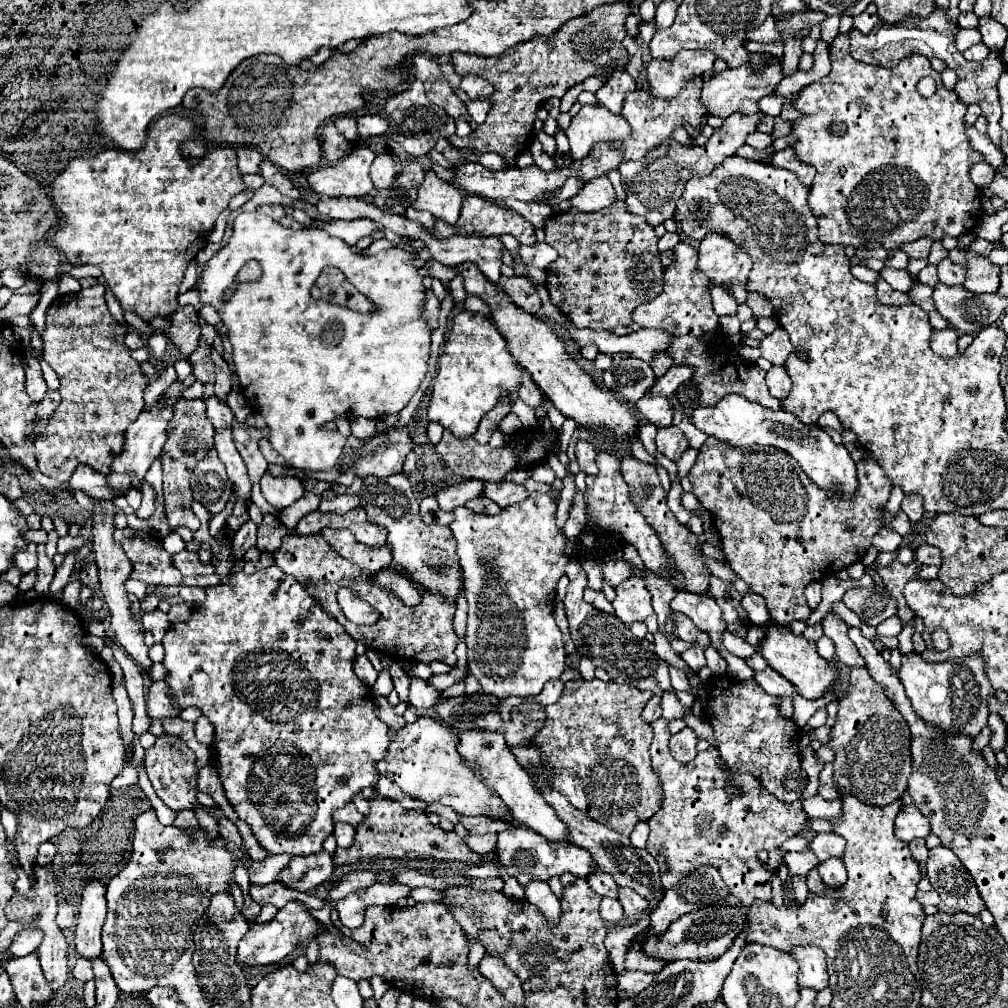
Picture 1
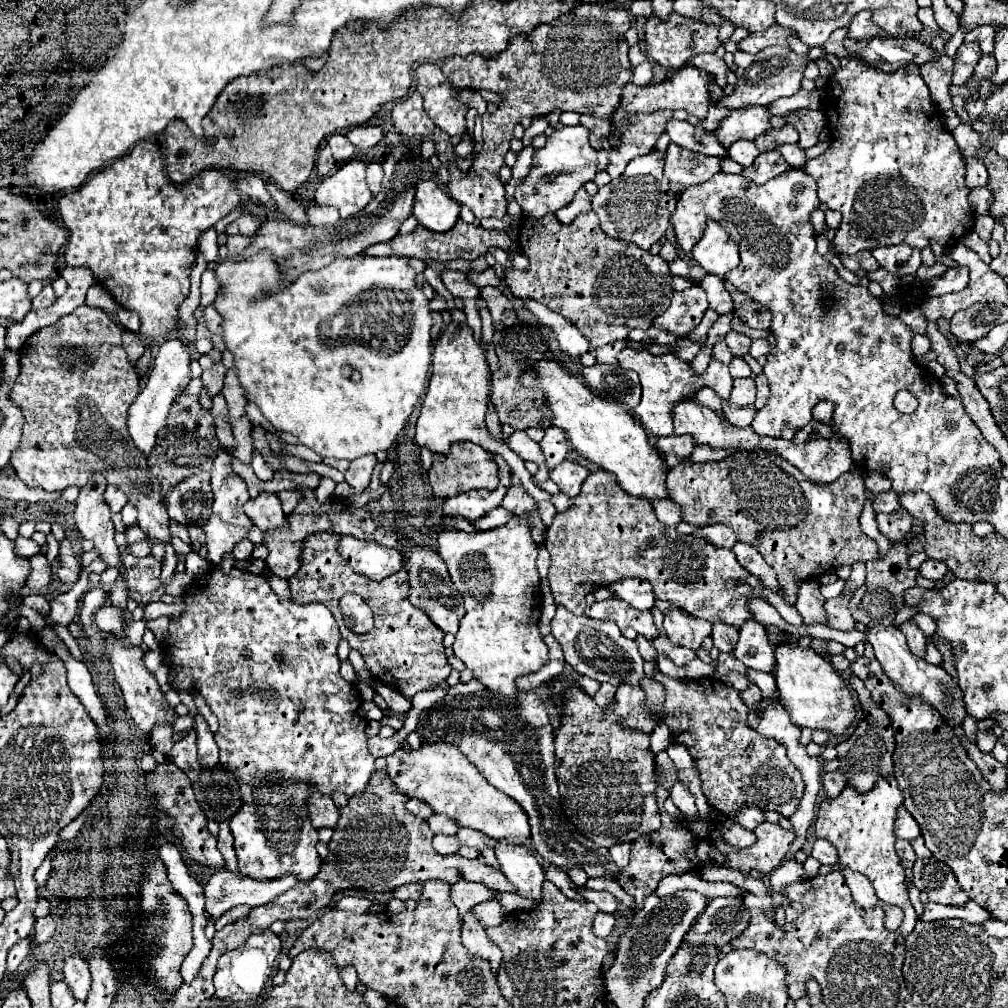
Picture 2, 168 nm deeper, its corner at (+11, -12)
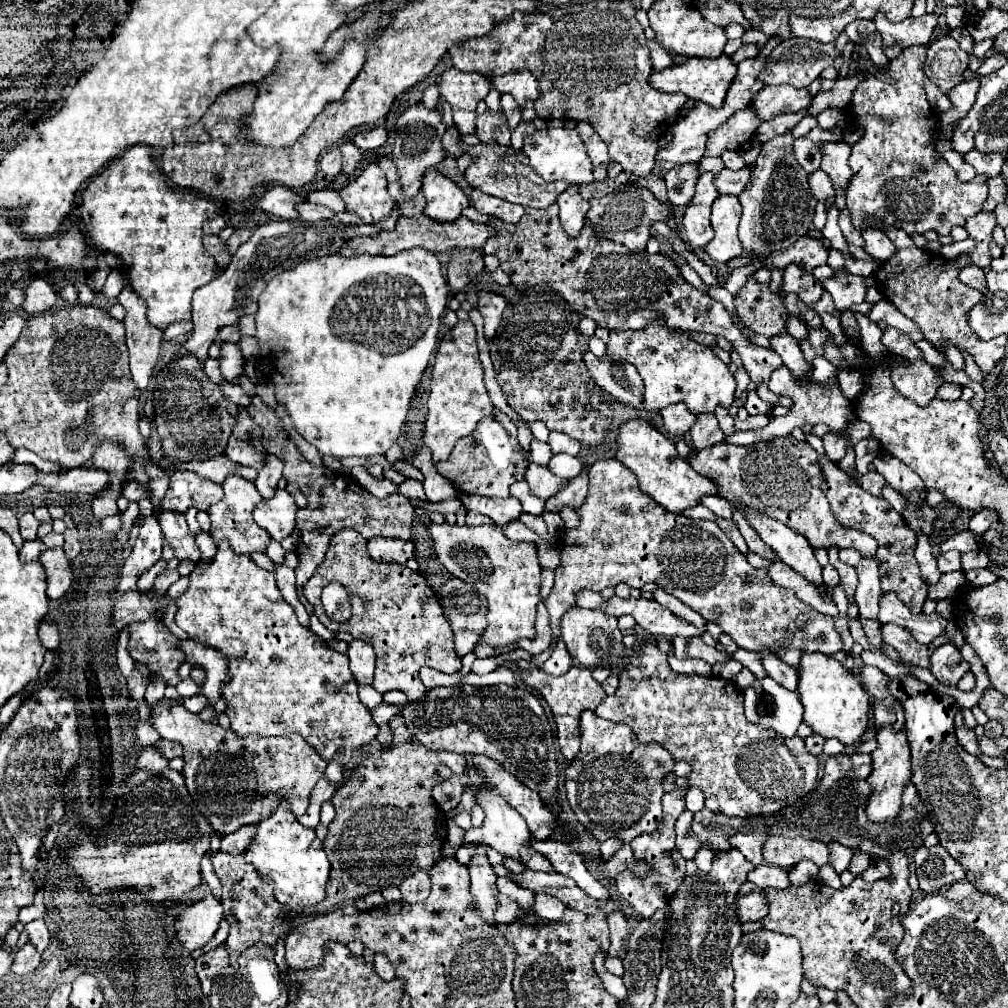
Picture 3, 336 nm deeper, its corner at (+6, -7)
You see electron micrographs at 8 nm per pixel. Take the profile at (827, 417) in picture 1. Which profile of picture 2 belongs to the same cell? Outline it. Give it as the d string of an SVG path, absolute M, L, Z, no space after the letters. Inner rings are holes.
M822 400L822 402L814 408L812 416L814 416L816 420L820 420L820 422L828 422L828 420L832 418L832 412L834 412L834 406L832 406L828 400Z

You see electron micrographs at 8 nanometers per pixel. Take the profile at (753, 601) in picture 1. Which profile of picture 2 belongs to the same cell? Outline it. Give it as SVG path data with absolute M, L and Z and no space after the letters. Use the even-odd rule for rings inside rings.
M748 620L740 630L740 640L734 648L734 656L748 668L772 674L776 668L776 656L772 656L772 644L760 622Z

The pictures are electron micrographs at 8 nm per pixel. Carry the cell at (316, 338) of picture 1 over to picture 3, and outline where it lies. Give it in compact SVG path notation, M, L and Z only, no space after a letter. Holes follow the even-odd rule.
M407 249L397 255L357 255L357 257L343 257L343 255L327 255L317 257L311 261L303 261L295 265L293 269L273 277L267 285L267 289L261 293L259 309L255 313L255 339L259 343L259 369L261 373L275 385L275 397L277 403L285 407L289 417L293 419L295 429L303 439L307 439L311 445L319 449L323 455L331 457L369 457L377 453L385 453L401 435L405 417L409 413L411 401L417 393L417 385L421 383L421 377L429 365L431 353L437 345L437 333L441 325L441 317L447 309L449 289L447 281L441 271L441 263L437 261L435 253L425 249Z

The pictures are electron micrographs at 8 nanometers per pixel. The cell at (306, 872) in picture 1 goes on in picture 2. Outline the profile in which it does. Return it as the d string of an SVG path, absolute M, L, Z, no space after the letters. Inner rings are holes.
M220 870L212 874L208 884L204 886L204 898L206 898L206 912L218 920L224 912L228 912L234 906L246 904L250 908L262 906L272 902L276 896L284 894L296 884L296 876L282 876L268 882L258 882L250 878L240 878L228 870Z

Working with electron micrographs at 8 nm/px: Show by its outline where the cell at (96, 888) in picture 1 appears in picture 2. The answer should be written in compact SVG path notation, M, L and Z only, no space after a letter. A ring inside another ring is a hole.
M78 954L68 956L68 960L64 964L64 982L68 984L68 988L76 1000L82 1000L82 1002L86 1000L92 978L88 972L88 964L84 960L80 960Z

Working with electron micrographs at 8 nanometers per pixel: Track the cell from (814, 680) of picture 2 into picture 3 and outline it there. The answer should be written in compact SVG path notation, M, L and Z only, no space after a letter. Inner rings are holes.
M805 653L801 655L801 663L797 667L799 675L799 697L805 707L803 721L823 737L835 737L843 745L855 743L861 737L869 723L869 693L855 679L851 671L847 671L837 659L825 653Z

